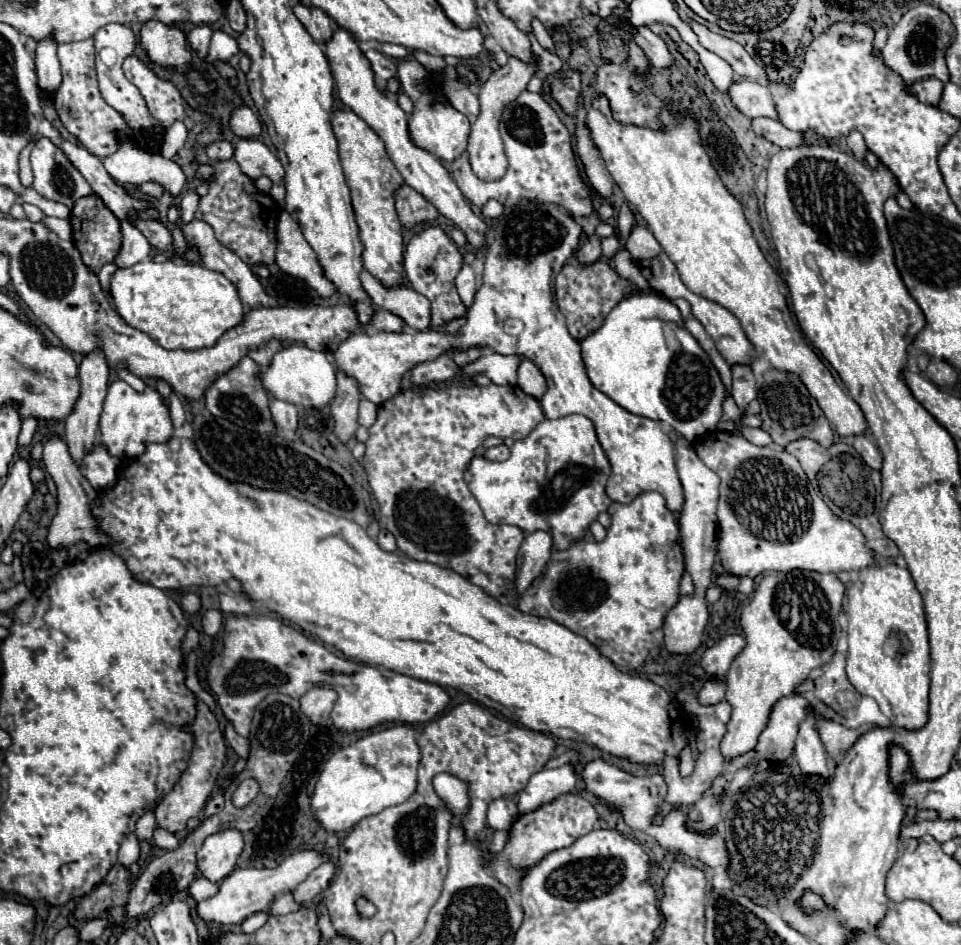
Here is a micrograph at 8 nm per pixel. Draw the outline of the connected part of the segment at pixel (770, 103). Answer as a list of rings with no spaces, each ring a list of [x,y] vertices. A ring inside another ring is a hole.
[[[734,80],[728,88],[732,104],[748,118],[776,118],[774,100],[768,86],[762,86],[752,80]]]

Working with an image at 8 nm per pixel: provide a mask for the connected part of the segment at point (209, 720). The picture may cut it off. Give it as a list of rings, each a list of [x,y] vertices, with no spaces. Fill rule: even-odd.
[[[198,702],[198,714],[194,724],[188,726],[190,732],[194,732],[196,736],[196,744],[194,750],[190,754],[190,762],[188,768],[182,772],[182,778],[176,782],[174,790],[170,794],[166,794],[160,804],[156,806],[154,814],[156,814],[156,822],[160,828],[168,830],[168,832],[180,832],[186,828],[186,822],[194,816],[200,814],[200,810],[204,808],[210,792],[216,786],[216,780],[224,768],[226,762],[226,744],[224,744],[224,736],[218,728],[218,720],[216,716],[208,710],[208,706],[204,702]]]

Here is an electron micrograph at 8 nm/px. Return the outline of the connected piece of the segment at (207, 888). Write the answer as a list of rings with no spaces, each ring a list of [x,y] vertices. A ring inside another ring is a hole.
[[[196,878],[196,880],[190,884],[188,892],[190,892],[190,896],[192,896],[196,902],[200,902],[200,900],[206,900],[206,898],[214,896],[214,894],[218,892],[218,886],[216,886],[214,882],[208,882],[206,878]]]

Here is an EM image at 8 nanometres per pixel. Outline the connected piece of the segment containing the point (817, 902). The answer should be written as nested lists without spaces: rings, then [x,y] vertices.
[[[804,890],[804,894],[802,894],[802,898],[798,900],[798,904],[802,906],[804,914],[814,914],[814,912],[818,912],[818,910],[828,908],[828,904],[824,902],[824,898],[820,898],[818,894],[812,894],[812,890]]]

